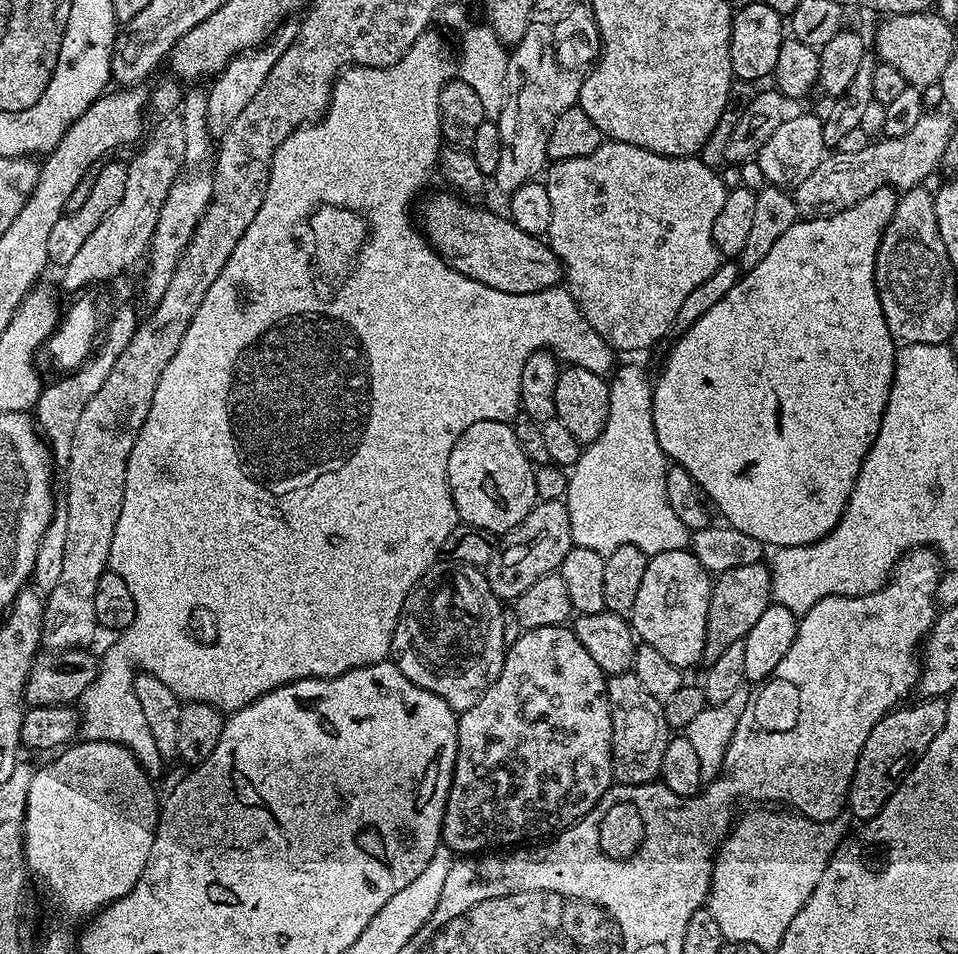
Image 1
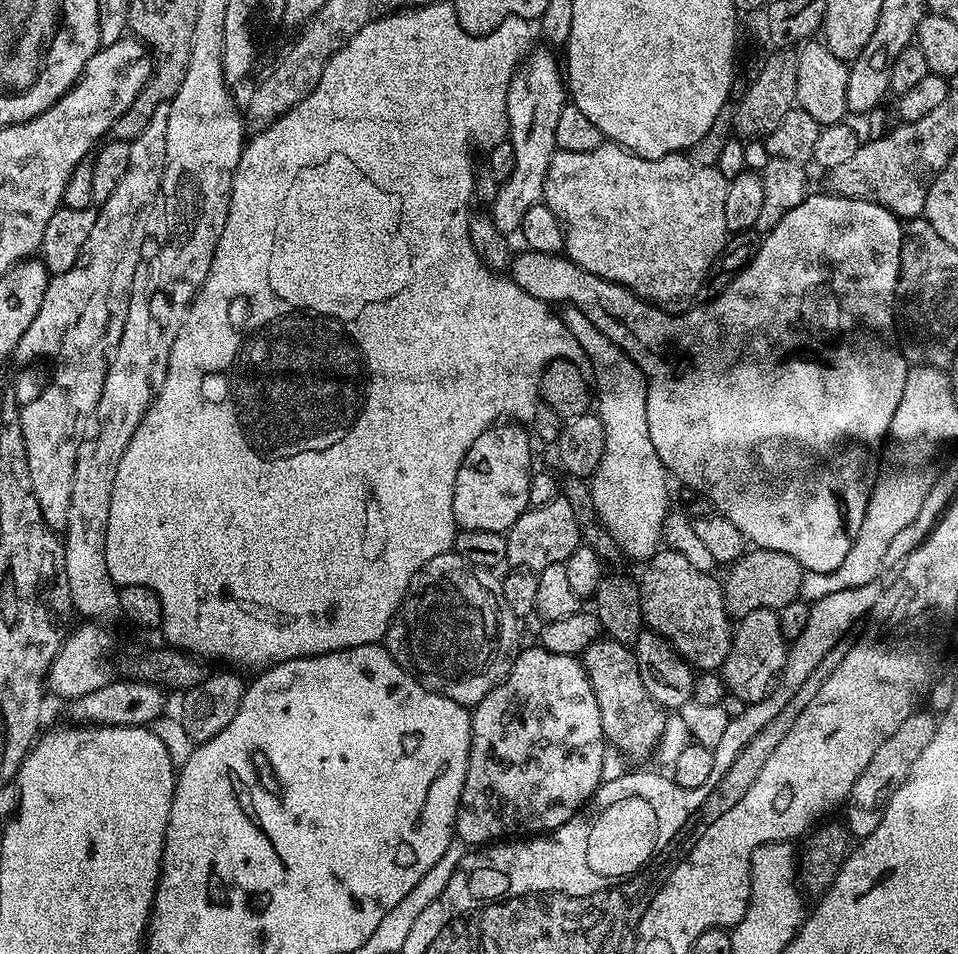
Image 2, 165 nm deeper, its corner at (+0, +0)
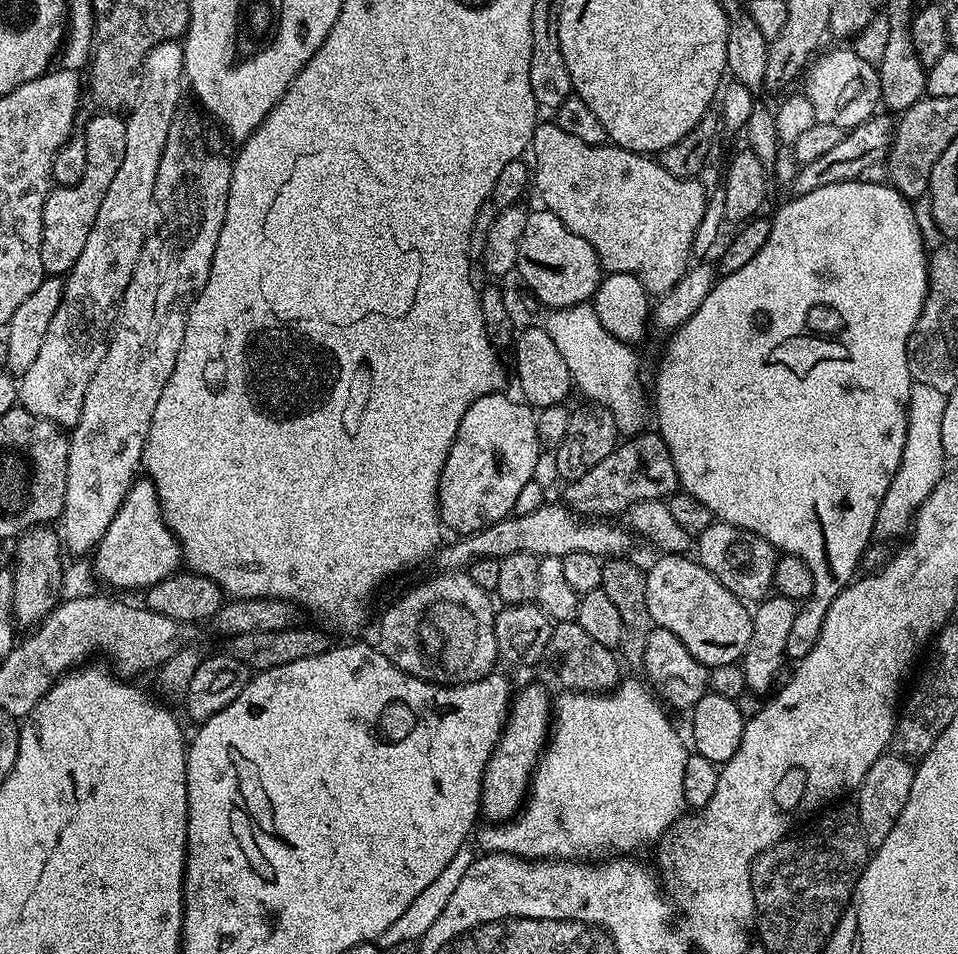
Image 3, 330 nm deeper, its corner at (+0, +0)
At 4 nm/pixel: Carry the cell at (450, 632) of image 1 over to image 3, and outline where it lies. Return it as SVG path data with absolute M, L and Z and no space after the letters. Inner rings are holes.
M444 570L439 573L441 576L432 576L429 580L421 582L417 588L412 588L405 594L401 600L396 600L384 612L384 617L380 620L380 641L378 647L386 658L390 658L390 662L394 662L394 666L398 666L408 676L416 676L420 680L429 680L431 684L441 686L451 686L454 684L469 684L475 680L481 680L482 677L493 671L498 664L498 642L494 636L494 622L496 621L497 609L492 608L493 597L483 588L478 586L478 582L470 579L467 571L464 570Z

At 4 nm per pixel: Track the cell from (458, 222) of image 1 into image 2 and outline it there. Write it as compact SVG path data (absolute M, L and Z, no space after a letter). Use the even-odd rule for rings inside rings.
M808 194L800 205L794 207L786 214L773 229L759 241L756 253L753 254L748 264L727 286L722 289L717 296L705 299L704 304L700 304L697 308L692 308L689 312L680 312L677 316L671 316L671 311L665 310L663 307L655 304L650 304L646 300L640 299L626 286L610 282L606 278L598 278L594 274L590 274L590 270L582 270L582 266L578 266L574 261L569 260L567 255L557 254L554 252L534 252L531 250L518 251L511 257L510 278L522 290L526 290L526 294L530 294L534 298L544 300L550 306L568 305L578 310L582 310L582 314L586 314L586 318L590 318L590 322L594 322L594 326L598 326L598 330L602 330L602 334L606 334L606 338L610 338L610 342L618 345L629 358L640 367L642 374L648 379L648 389L646 390L646 422L650 426L650 442L654 442L654 450L658 450L658 458L662 458L665 468L673 477L676 476L684 483L685 489L699 492L701 495L709 499L713 504L715 511L719 513L723 519L729 520L734 526L738 526L738 530L744 536L745 541L749 545L765 548L766 550L778 550L782 554L790 554L790 558L798 558L800 565L804 567L805 572L829 572L830 570L838 570L838 566L842 566L842 562L846 559L846 554L850 554L850 546L854 546L854 540L858 538L858 530L862 530L862 518L866 518L866 506L870 502L870 494L876 485L876 478L882 471L882 449L885 447L888 440L888 427L892 421L894 410L898 410L898 402L902 402L902 390L906 390L906 378L908 377L908 369L910 367L907 360L904 358L904 353L900 351L897 340L898 333L896 330L896 287L898 286L898 278L900 277L900 255L902 254L902 238L904 237L904 229L901 221L890 210L886 210L882 206L878 206L874 202L866 202L865 200L855 200L854 198L846 198L845 196L833 196L831 194L823 194L824 196L814 196Z

